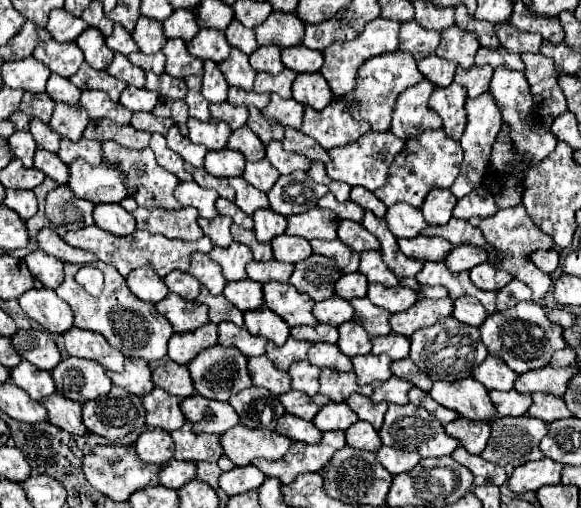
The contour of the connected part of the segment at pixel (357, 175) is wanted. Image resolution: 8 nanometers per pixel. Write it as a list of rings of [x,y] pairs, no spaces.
[[[370,131],[370,135],[364,135],[362,139],[358,139],[358,143],[330,149],[328,153],[330,153],[332,161],[326,165],[326,173],[334,181],[344,181],[352,187],[362,185],[368,191],[376,191],[378,187],[382,187],[382,183],[386,183],[386,171],[394,159],[394,155],[398,155],[398,151],[402,151],[402,147],[404,147],[404,141],[394,139],[394,135],[390,135],[390,131],[386,131],[386,133]]]

